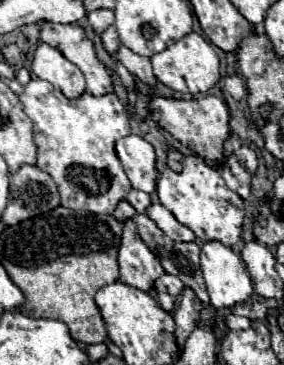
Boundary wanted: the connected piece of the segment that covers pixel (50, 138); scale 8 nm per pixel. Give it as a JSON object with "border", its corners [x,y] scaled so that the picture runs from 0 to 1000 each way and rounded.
{"border":[[[113,211],[70,260],[85,310],[120,337],[120,386],[134,397],[134,458],[204,507],[218,562],[317,584],[387,589],[458,523],[458,496],[401,414],[401,392],[458,370],[444,299],[401,255],[331,266],[317,255],[239,271],[169,222]]]}

